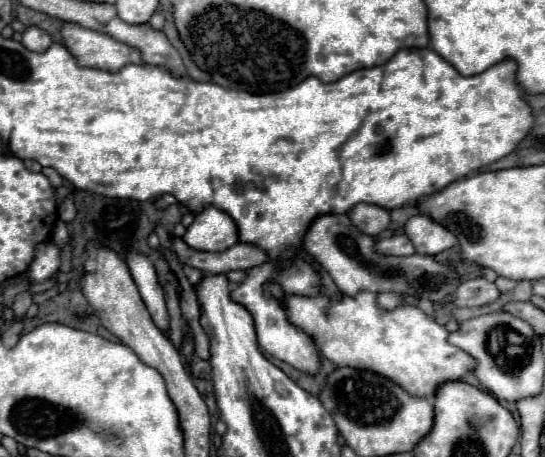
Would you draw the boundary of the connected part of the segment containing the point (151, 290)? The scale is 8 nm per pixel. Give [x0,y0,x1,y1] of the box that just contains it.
[127,253,169,333]

